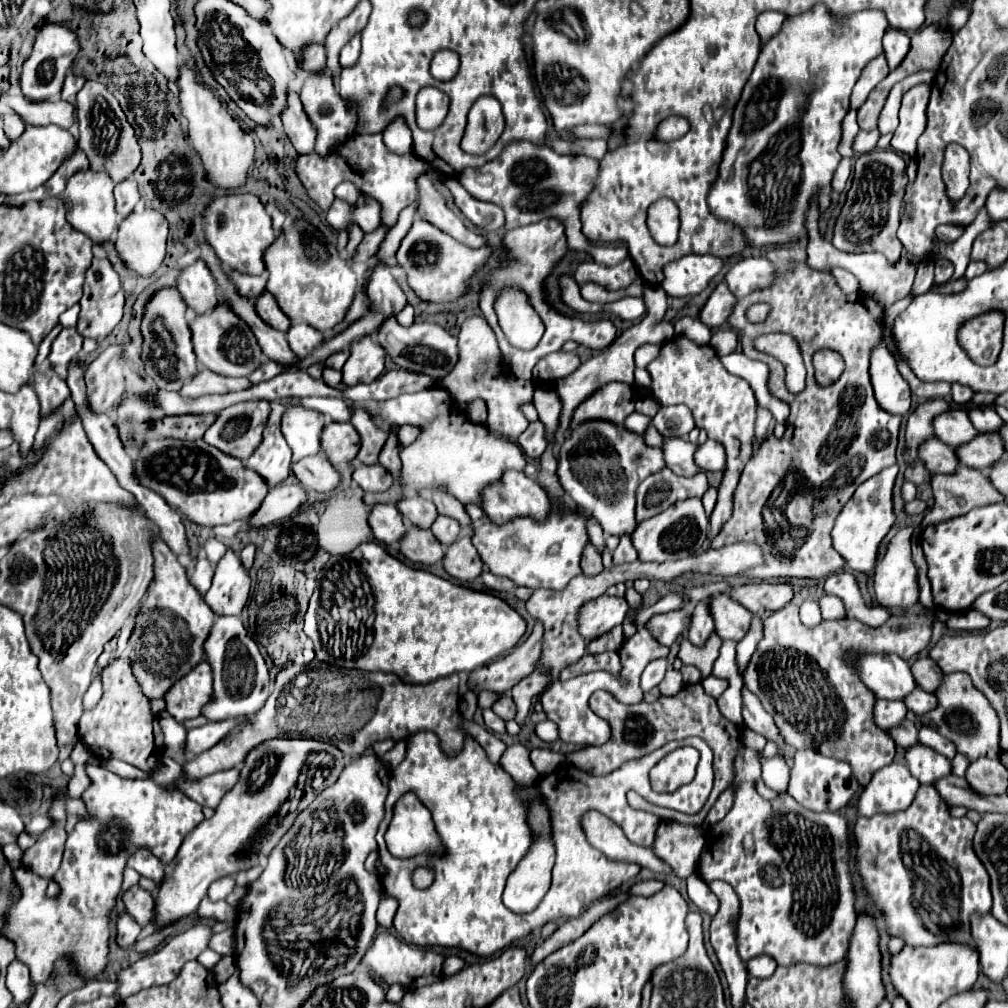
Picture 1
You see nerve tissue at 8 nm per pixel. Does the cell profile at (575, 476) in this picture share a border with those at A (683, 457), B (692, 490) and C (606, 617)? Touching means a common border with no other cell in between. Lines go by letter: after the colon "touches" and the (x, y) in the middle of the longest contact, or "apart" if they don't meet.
A: touches (663, 456)
B: touches (638, 487)
C: apart

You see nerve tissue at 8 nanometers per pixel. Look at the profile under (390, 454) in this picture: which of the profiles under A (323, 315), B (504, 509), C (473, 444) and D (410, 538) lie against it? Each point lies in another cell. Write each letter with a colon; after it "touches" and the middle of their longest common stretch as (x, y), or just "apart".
A: apart
B: apart
C: touches (399, 463)
D: apart

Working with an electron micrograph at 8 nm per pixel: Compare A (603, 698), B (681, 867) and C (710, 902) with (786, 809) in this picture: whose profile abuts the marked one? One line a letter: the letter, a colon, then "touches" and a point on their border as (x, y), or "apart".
A: touches (733, 766)
B: touches (701, 850)
C: touches (700, 877)

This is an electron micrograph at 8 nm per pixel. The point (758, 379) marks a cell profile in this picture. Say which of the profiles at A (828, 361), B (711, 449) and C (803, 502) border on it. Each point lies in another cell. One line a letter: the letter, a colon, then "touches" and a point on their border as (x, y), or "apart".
A: apart
B: apart
C: touches (767, 383)

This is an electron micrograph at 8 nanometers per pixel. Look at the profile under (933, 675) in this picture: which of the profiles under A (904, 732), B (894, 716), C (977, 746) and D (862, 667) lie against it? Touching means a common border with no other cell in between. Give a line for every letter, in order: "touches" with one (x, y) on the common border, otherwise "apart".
A: apart
B: apart
C: touches (939, 684)
D: touches (913, 675)

